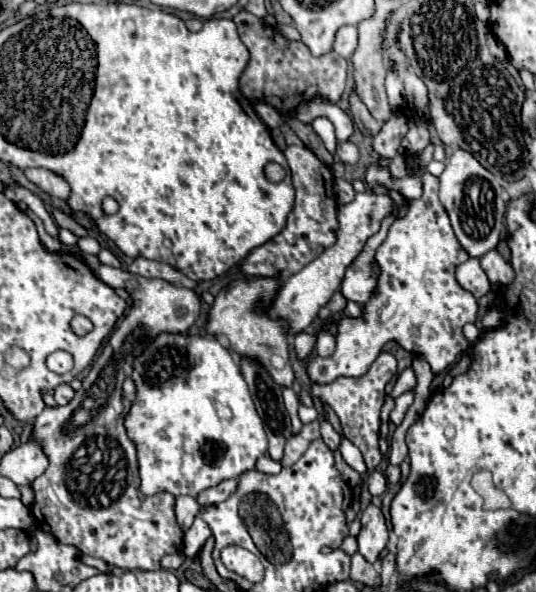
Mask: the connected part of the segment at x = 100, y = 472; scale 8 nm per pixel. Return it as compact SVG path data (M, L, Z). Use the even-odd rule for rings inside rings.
M101 265L97 269L97 277L113 287L123 287L131 299L133 305L121 325L113 331L107 345L103 347L97 361L91 365L87 377L83 379L83 387L75 393L75 397L67 405L55 405L45 407L45 411L35 419L33 435L37 441L41 441L47 457L49 467L41 477L33 481L33 493L35 503L31 507L31 513L35 517L35 525L39 529L47 529L59 543L73 545L85 555L93 555L99 559L105 559L109 567L119 567L127 571L155 571L159 569L159 561L163 555L179 553L183 547L183 529L177 525L173 503L175 497L163 491L161 495L141 495L139 491L139 467L137 467L137 449L135 443L129 439L125 431L125 413L131 407L131 401L125 399L123 407L123 381L133 373L133 359L141 355L145 349L145 343L153 339L153 335L159 335L161 331L181 331L185 333L199 317L199 297L185 287L173 287L167 281L161 279L147 279L133 273L127 273L123 269L115 269L109 265Z

